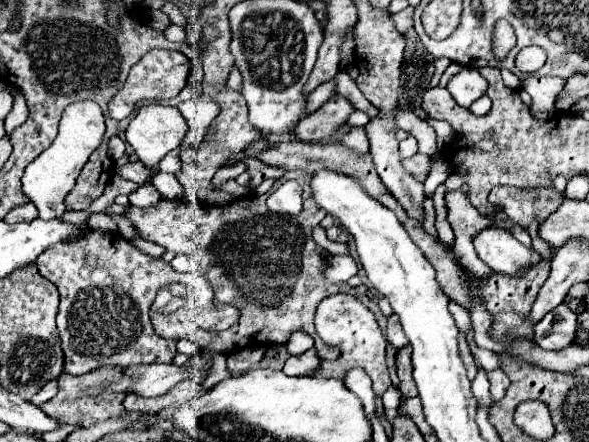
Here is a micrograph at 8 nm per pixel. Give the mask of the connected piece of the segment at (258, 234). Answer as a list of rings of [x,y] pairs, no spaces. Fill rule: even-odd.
[[[291,171],[291,173],[285,173],[275,187],[279,187],[281,183],[285,183],[287,179],[295,179],[303,185],[303,211],[297,215],[297,217],[283,217],[283,215],[273,215],[269,213],[267,205],[265,205],[265,199],[271,195],[265,193],[265,195],[253,195],[253,197],[243,197],[243,199],[235,199],[231,201],[229,205],[223,205],[223,207],[211,207],[211,205],[187,205],[185,201],[181,199],[161,199],[157,205],[153,207],[147,207],[147,209],[141,209],[141,207],[135,207],[135,205],[129,205],[125,213],[121,213],[123,219],[129,219],[135,227],[135,231],[147,239],[147,241],[153,241],[153,243],[159,243],[161,247],[165,247],[167,251],[173,251],[175,255],[179,253],[209,253],[209,267],[213,271],[209,271],[209,281],[213,285],[213,291],[215,291],[215,297],[221,301],[221,303],[229,303],[229,305],[235,305],[239,311],[241,311],[241,317],[235,325],[231,325],[229,329],[221,331],[221,333],[207,333],[203,329],[195,331],[197,335],[183,335],[183,331],[171,331],[171,323],[169,323],[169,315],[161,315],[157,313],[155,309],[161,309],[157,307],[157,301],[153,303],[151,307],[151,321],[153,321],[153,327],[159,335],[165,335],[165,337],[173,337],[173,339],[181,339],[181,337],[187,337],[191,339],[199,349],[211,349],[211,351],[219,351],[219,353],[231,353],[231,351],[237,351],[241,347],[247,347],[247,345],[263,345],[259,341],[275,341],[275,343],[287,343],[289,335],[295,333],[295,331],[305,331],[309,333],[313,339],[315,339],[315,347],[317,347],[317,355],[321,359],[337,359],[339,357],[339,349],[337,347],[331,347],[331,345],[325,345],[315,329],[313,329],[313,315],[315,315],[315,309],[317,309],[317,303],[333,293],[351,293],[355,295],[357,291],[353,287],[349,287],[347,283],[341,283],[341,285],[329,285],[325,281],[325,251],[313,241],[313,227],[319,225],[319,221],[327,215],[323,209],[317,207],[317,203],[313,201],[311,197],[311,187],[309,187],[309,173],[301,173],[301,171]]]

